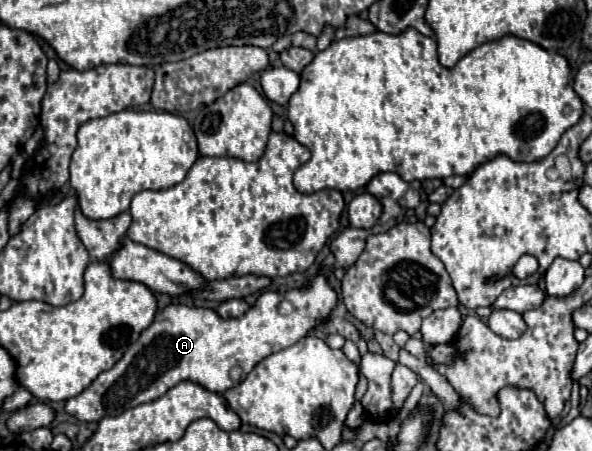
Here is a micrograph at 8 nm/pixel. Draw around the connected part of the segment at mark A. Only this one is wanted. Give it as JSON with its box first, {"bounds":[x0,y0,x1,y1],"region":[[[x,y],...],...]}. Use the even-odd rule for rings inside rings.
{"bounds":[65,274,337,422],"region":[[[325,274],[313,278],[313,284],[305,290],[291,290],[285,294],[263,292],[255,306],[251,306],[241,318],[223,320],[211,308],[171,304],[155,314],[153,324],[135,344],[131,344],[131,348],[127,348],[123,358],[111,370],[101,372],[85,392],[65,402],[65,412],[77,420],[99,422],[105,416],[119,416],[129,408],[151,402],[183,380],[197,382],[209,392],[223,394],[231,386],[243,382],[257,362],[303,338],[313,326],[329,316],[335,304],[337,294],[327,284]],[[283,300],[293,306],[289,314],[279,312]]]}

